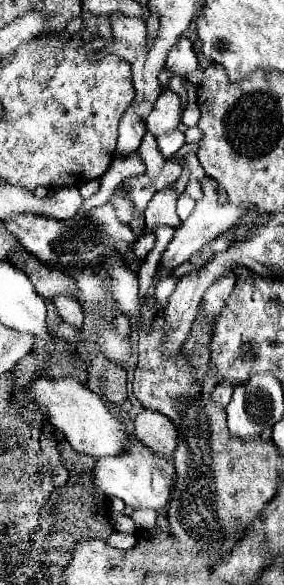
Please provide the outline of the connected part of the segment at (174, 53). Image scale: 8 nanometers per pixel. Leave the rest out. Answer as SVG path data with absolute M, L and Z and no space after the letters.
M181 36L177 44L169 50L167 66L173 74L179 74L179 76L187 76L193 70L197 70L197 56L193 50L193 42L189 38Z

